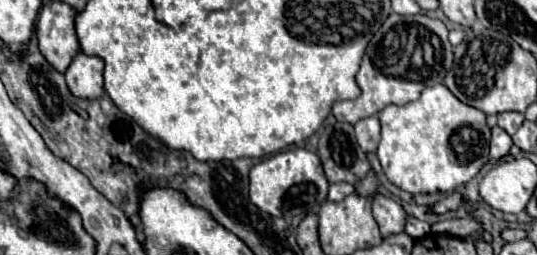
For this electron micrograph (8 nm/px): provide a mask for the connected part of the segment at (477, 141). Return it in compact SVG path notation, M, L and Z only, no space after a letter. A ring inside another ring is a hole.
M445 84L425 88L423 94L403 106L389 104L379 112L381 142L377 148L385 176L411 194L453 192L475 178L489 160L491 128L485 114L463 104Z

